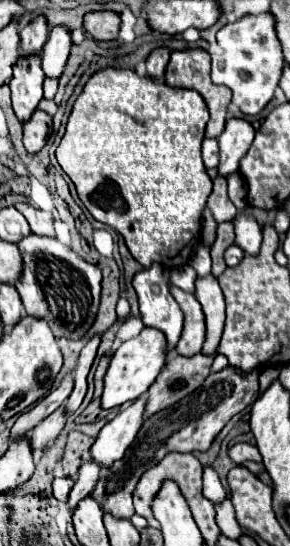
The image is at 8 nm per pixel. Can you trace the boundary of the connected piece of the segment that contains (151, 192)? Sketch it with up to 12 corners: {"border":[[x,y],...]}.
{"border":[[102,68],[56,148],[144,266],[188,264],[208,106]]}

